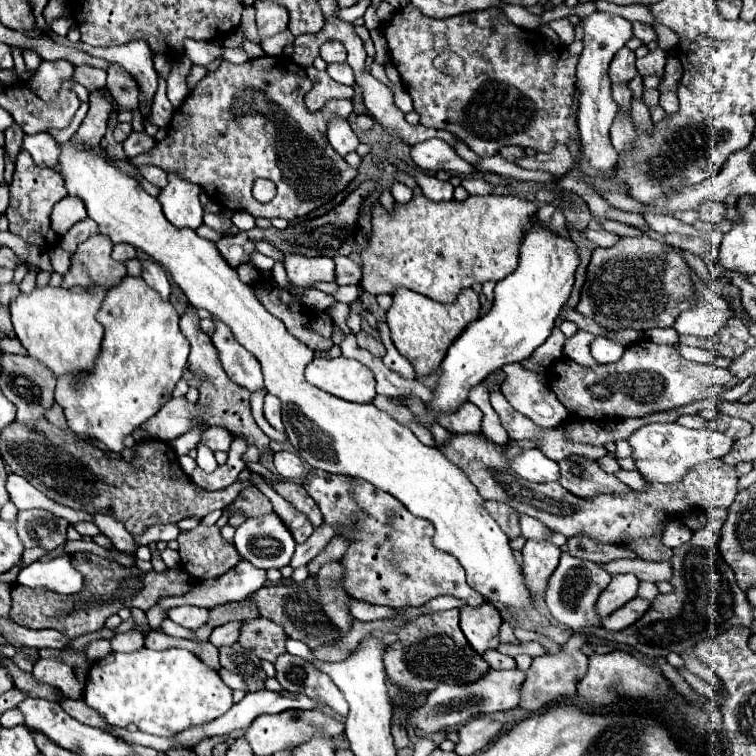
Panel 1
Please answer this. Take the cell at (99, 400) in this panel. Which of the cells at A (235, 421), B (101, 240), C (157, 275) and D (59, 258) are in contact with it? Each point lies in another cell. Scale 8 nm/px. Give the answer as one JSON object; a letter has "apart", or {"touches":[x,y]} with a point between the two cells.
{"A":{"touches":[186,339]},"B":{"touches":[119,282]},"C":{"touches":[154,290]},"D":"apart"}

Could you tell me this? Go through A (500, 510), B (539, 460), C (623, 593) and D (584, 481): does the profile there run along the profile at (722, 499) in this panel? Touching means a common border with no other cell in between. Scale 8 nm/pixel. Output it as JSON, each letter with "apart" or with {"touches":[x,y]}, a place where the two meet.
{"A":{"touches":[504,503]},"B":{"touches":[527,479]},"C":"apart","D":{"touches":[590,496]}}

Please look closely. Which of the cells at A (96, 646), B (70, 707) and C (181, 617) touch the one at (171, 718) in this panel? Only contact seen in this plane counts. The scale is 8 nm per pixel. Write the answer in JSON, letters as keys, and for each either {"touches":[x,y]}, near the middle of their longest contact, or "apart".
{"A":{"touches":[102,658]},"B":{"touches":[95,711]},"C":"apart"}

